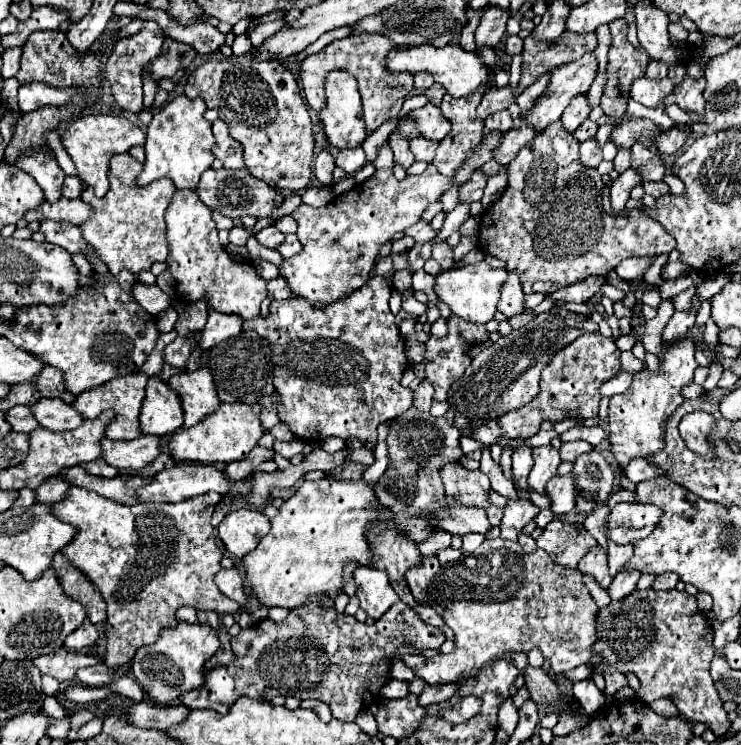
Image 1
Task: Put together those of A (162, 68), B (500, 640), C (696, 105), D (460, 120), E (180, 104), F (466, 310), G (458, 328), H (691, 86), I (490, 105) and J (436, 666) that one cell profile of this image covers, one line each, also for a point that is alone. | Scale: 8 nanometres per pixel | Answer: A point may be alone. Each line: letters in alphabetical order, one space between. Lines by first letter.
A
B J
C H
D
E
F
G
I

